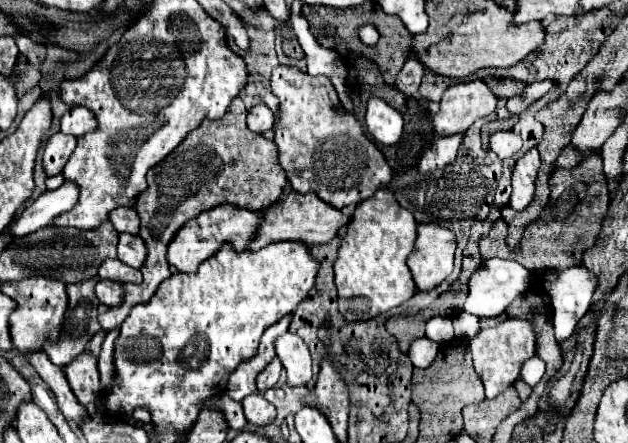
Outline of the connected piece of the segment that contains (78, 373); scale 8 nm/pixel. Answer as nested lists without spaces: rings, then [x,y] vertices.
[[[81,353],[71,365],[65,365],[63,371],[81,405],[91,403],[99,395],[99,369],[95,355]]]

